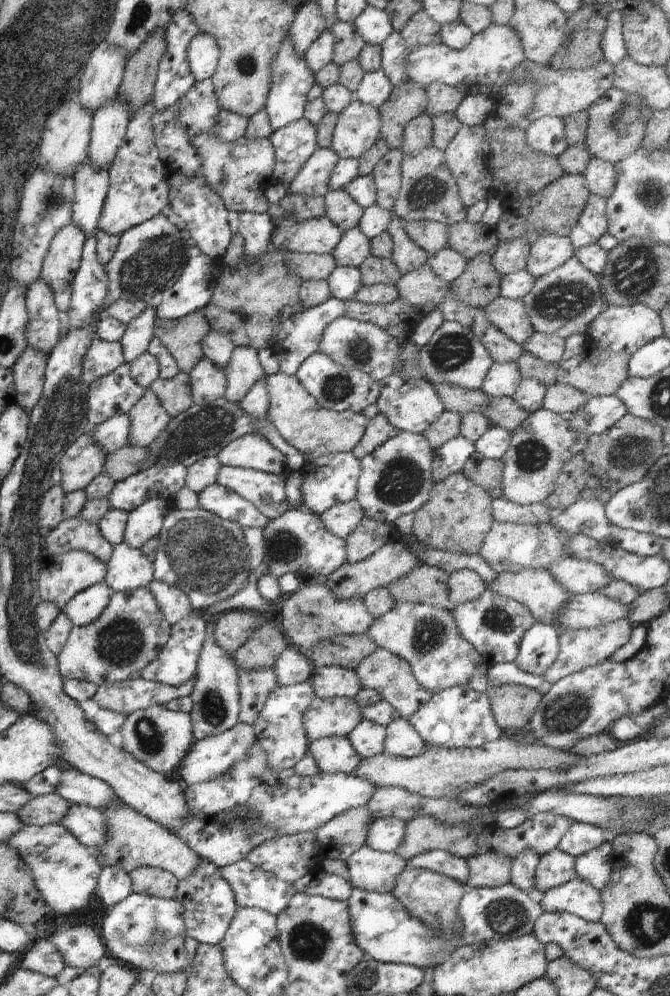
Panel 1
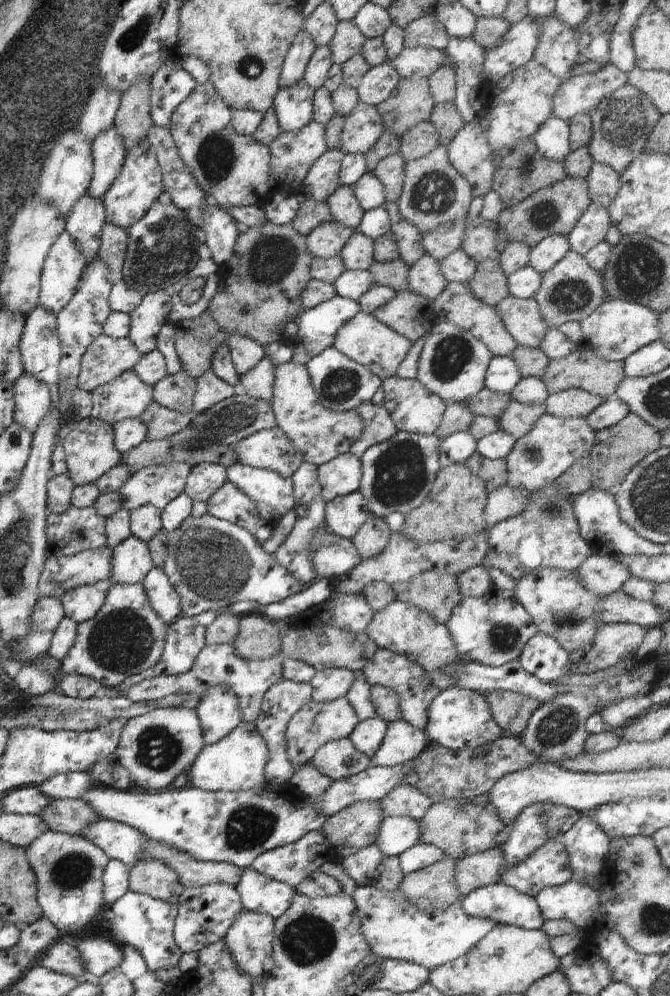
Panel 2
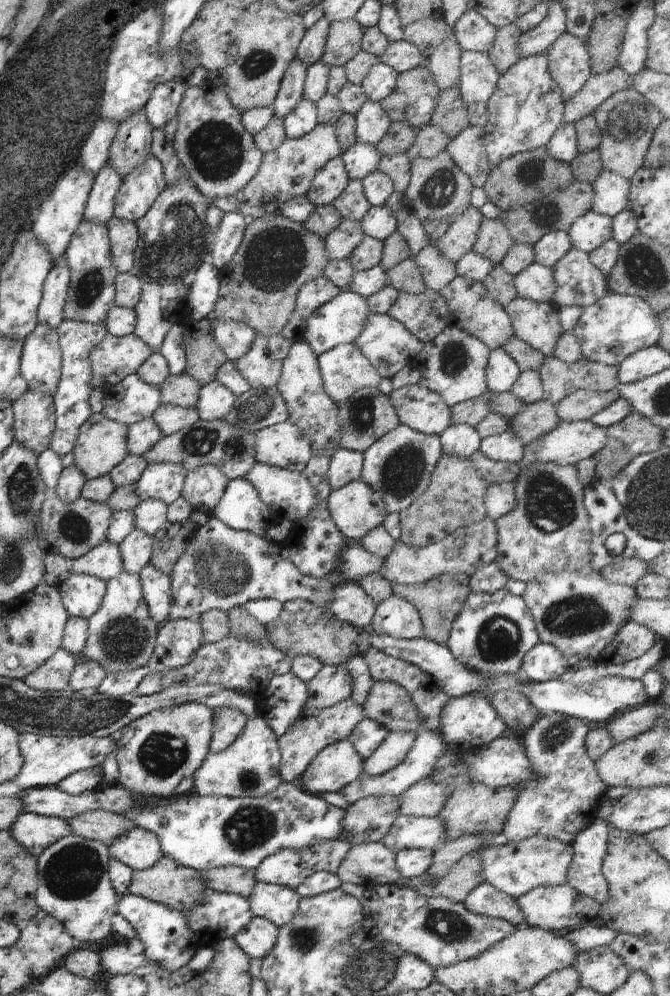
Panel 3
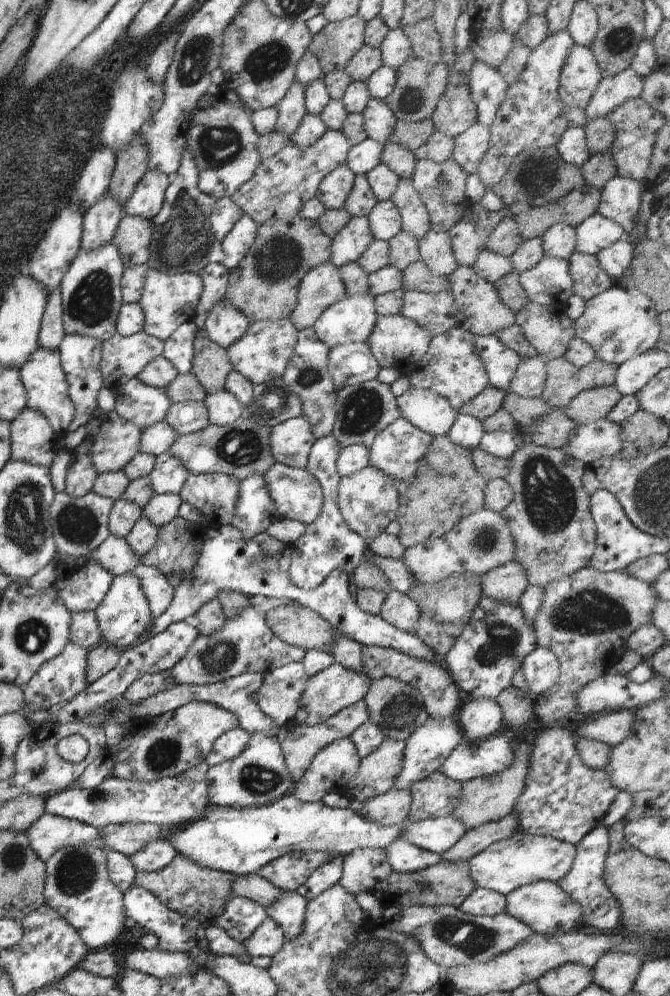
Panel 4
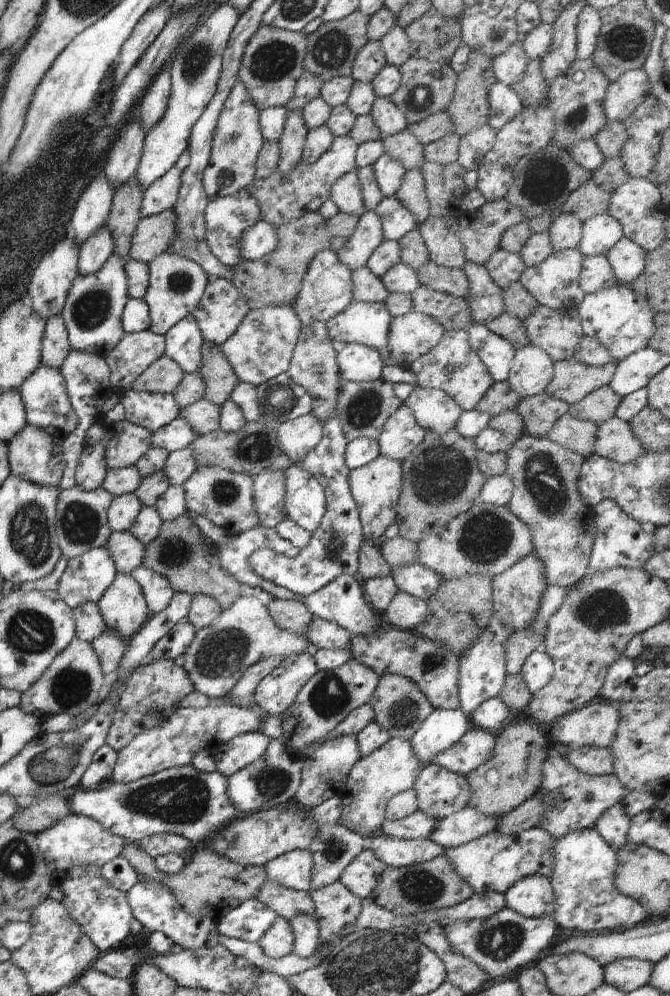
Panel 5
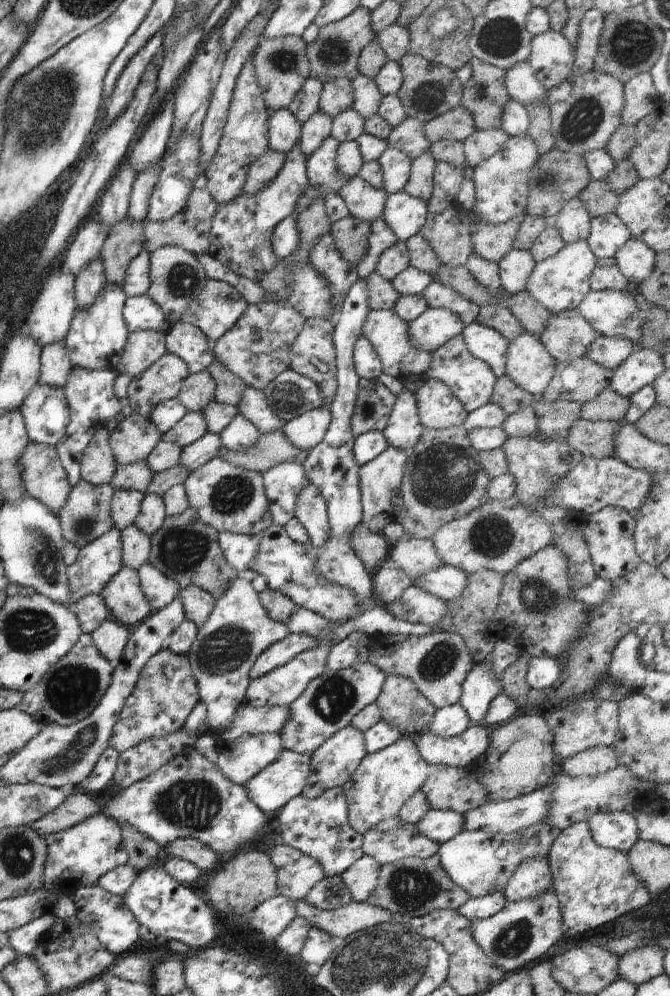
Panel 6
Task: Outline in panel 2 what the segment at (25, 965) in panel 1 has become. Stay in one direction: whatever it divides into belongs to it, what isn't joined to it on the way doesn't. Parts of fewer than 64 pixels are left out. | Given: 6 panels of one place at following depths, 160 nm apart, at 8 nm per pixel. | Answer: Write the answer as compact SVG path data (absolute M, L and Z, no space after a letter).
M56 940L43 952L35 965L74 978L86 972L78 949L71 942L60 940Z

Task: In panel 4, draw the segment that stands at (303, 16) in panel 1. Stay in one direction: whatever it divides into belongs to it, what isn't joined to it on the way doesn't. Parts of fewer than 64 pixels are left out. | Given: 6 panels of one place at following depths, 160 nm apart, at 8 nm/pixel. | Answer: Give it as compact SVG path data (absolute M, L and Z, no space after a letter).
M294 81L276 107L278 114L275 130L291 138L291 134L295 133L302 117L307 113L305 86Z

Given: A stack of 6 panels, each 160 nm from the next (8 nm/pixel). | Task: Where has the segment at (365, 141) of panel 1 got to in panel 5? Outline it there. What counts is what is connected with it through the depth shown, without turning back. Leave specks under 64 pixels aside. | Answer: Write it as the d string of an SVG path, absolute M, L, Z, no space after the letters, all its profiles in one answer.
M376 97L370 114L379 130L379 138L402 132L409 125L403 112L390 98Z

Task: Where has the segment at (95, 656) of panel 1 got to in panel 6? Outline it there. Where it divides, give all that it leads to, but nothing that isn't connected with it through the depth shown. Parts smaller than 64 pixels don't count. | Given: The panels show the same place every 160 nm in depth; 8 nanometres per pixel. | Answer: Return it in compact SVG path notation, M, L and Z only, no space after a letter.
M126 565L109 580L99 594L109 610L109 618L126 626L148 619L152 607L140 588L138 573Z

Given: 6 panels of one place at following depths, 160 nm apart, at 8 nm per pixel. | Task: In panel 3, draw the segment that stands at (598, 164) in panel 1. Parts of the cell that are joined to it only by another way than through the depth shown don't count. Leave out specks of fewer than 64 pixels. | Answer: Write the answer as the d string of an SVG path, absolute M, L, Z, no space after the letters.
M602 169L592 186L594 189L592 210L612 218L626 210L630 181L623 176Z

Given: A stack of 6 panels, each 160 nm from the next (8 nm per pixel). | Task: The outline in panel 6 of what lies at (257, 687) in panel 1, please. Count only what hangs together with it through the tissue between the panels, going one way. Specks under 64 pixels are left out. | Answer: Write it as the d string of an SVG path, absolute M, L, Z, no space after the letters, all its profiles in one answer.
M236 578L217 598L214 610L199 628L196 640L186 654L197 682L200 701L204 704L210 733L217 737L231 727L237 710L246 704L252 665L263 651L289 634L286 624L268 616L251 582Z

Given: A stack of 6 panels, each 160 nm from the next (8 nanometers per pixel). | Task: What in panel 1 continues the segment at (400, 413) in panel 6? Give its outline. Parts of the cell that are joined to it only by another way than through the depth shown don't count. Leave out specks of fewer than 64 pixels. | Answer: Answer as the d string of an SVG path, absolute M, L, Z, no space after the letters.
M401 431L397 436L376 448L374 452L360 459L361 476L358 478L356 499L365 518L393 524L396 518L418 511L428 501L430 492L435 486L432 479L435 452L436 448L432 448L432 444L422 434Z

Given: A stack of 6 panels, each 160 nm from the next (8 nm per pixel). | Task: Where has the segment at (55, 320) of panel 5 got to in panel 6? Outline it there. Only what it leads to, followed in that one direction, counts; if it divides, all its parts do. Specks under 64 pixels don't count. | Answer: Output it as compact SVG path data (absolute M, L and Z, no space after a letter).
M64 341L52 342L41 348L39 382L63 388L73 367Z

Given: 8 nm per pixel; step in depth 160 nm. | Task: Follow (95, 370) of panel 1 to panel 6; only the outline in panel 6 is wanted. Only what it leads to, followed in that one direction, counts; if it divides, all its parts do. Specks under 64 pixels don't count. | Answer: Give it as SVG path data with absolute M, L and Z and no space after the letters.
M132 331L127 338L120 362L115 372L130 378L140 376L167 353L164 331Z

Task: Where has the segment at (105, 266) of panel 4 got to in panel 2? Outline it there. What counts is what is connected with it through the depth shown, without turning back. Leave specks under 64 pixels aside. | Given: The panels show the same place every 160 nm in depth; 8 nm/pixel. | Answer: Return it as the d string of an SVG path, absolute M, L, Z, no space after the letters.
M84 193L65 218L65 230L85 256L87 264L97 257L106 223L103 200Z

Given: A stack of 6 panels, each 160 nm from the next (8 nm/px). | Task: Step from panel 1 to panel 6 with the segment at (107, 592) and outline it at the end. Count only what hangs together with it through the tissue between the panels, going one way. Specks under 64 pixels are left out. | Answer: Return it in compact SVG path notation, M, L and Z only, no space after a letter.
M116 528L105 532L100 538L79 549L76 560L67 567L67 581L71 602L75 603L82 597L101 593L101 590L112 580L112 577L123 567L122 539Z

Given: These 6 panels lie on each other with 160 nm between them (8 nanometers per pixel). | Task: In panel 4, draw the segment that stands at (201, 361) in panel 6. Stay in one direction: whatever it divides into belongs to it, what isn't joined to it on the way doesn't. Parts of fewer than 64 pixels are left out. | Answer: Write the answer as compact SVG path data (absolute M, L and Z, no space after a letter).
M194 322L181 324L165 341L162 356L166 357L180 375L190 373L194 360L194 340L197 334Z

